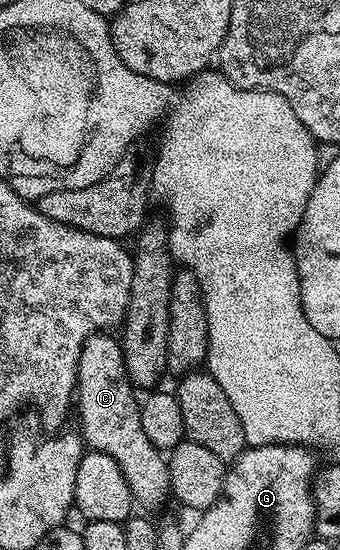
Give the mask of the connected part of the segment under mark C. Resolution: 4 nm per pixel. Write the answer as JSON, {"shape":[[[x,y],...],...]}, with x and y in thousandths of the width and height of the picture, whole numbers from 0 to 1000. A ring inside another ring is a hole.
{"shape":[[[297,604],[265,611],[253,618],[253,625],[241,633],[241,647],[229,655],[229,684],[224,685],[224,715],[221,729],[235,738],[235,778],[238,795],[247,798],[250,813],[259,818],[285,818],[288,822],[312,822],[312,829],[324,829],[335,836],[335,844],[347,844],[347,851],[359,851],[359,865],[371,865],[371,880],[382,880],[382,895],[388,896],[388,911],[403,922],[426,920],[429,925],[447,927],[456,920],[471,920],[482,911],[500,905],[500,858],[494,856],[494,835],[465,815],[453,815],[453,807],[441,807],[441,798],[429,795],[429,785],[418,785],[418,764],[412,762],[412,731],[406,729],[403,711],[394,707],[388,693],[376,689],[371,676],[371,655],[365,653],[365,633],[350,613],[326,615],[332,609],[318,604]]]}

